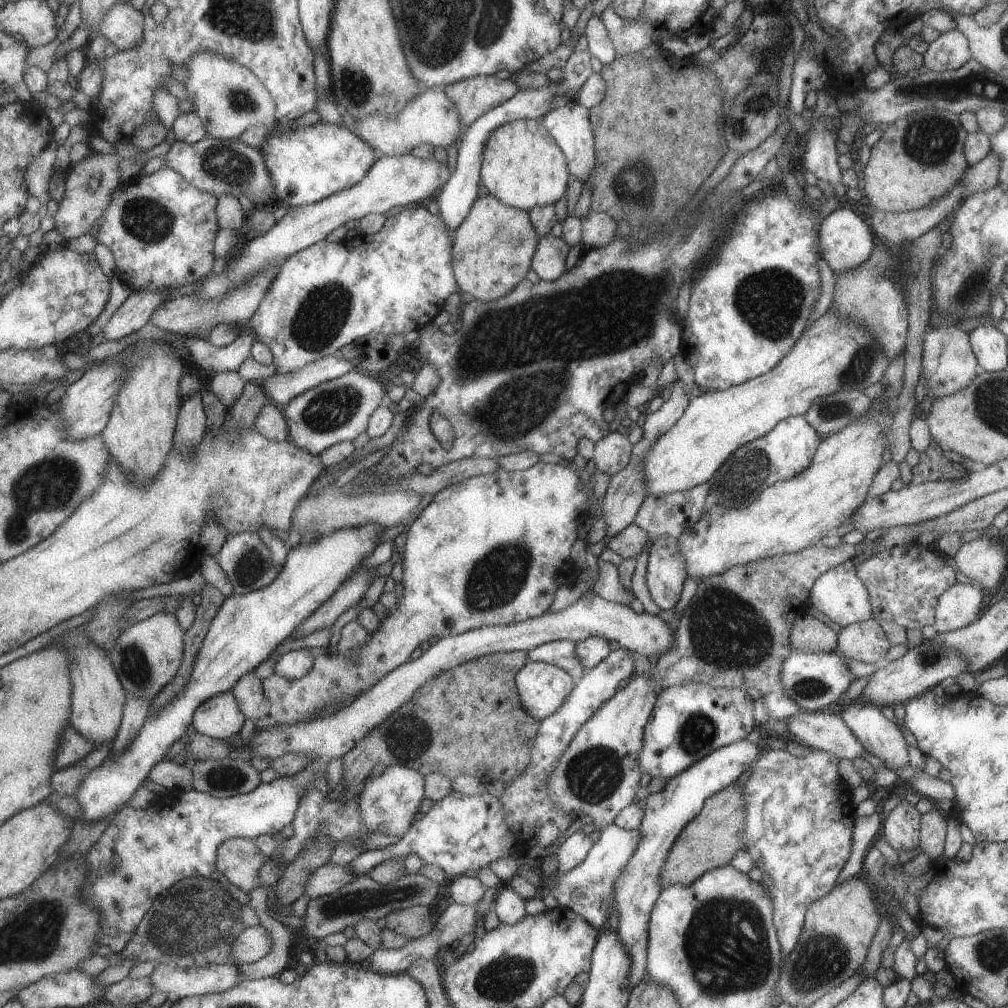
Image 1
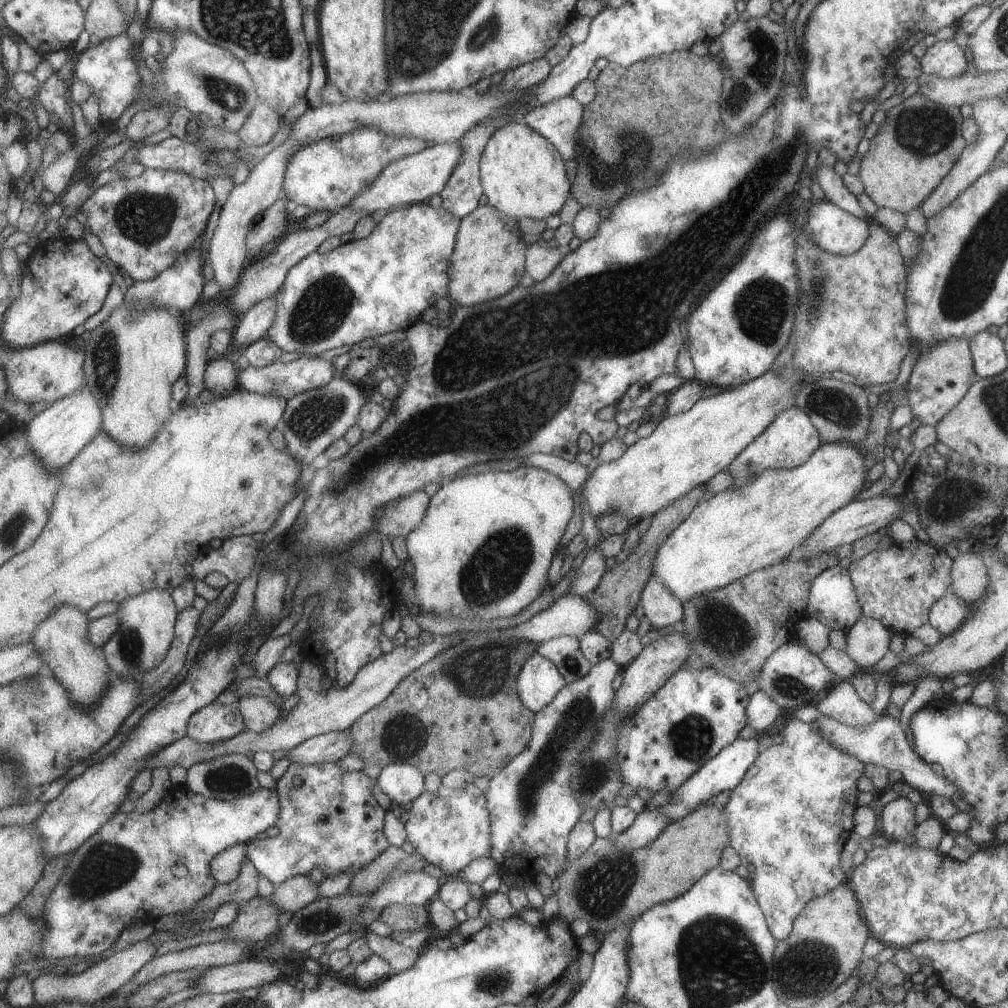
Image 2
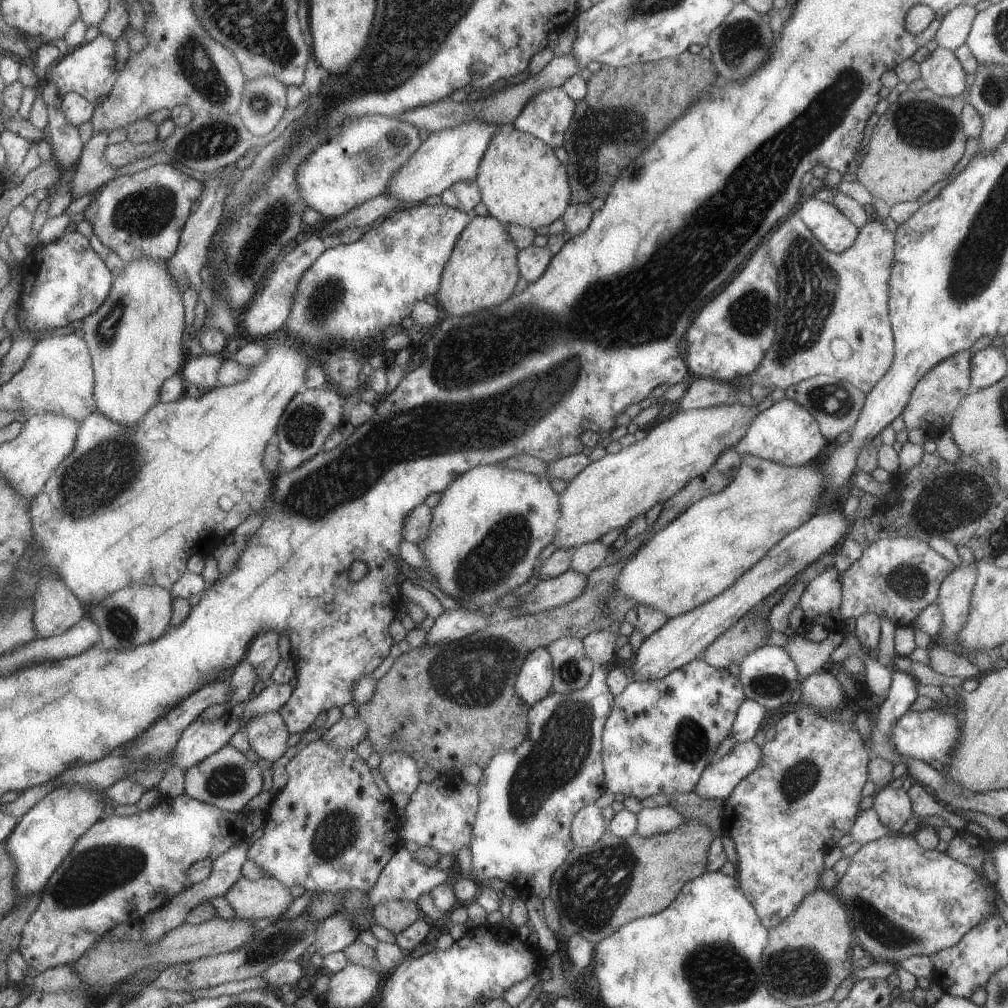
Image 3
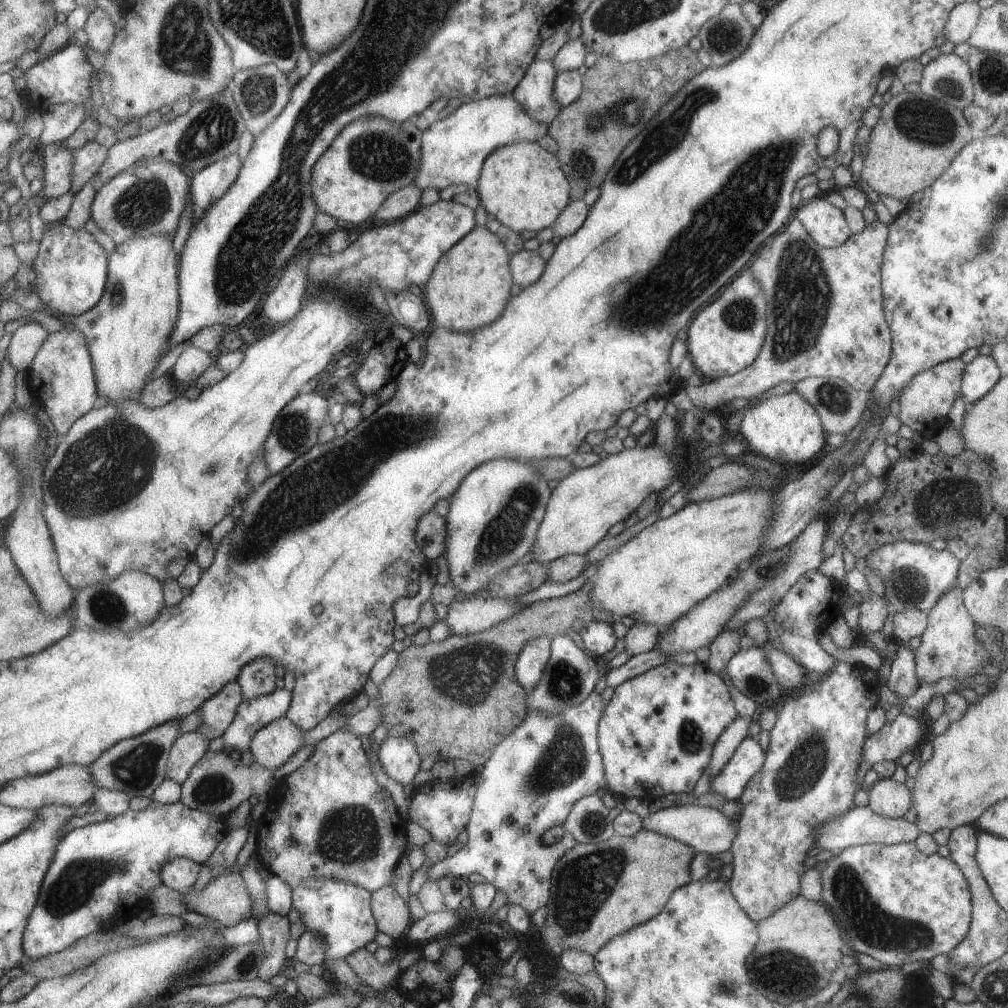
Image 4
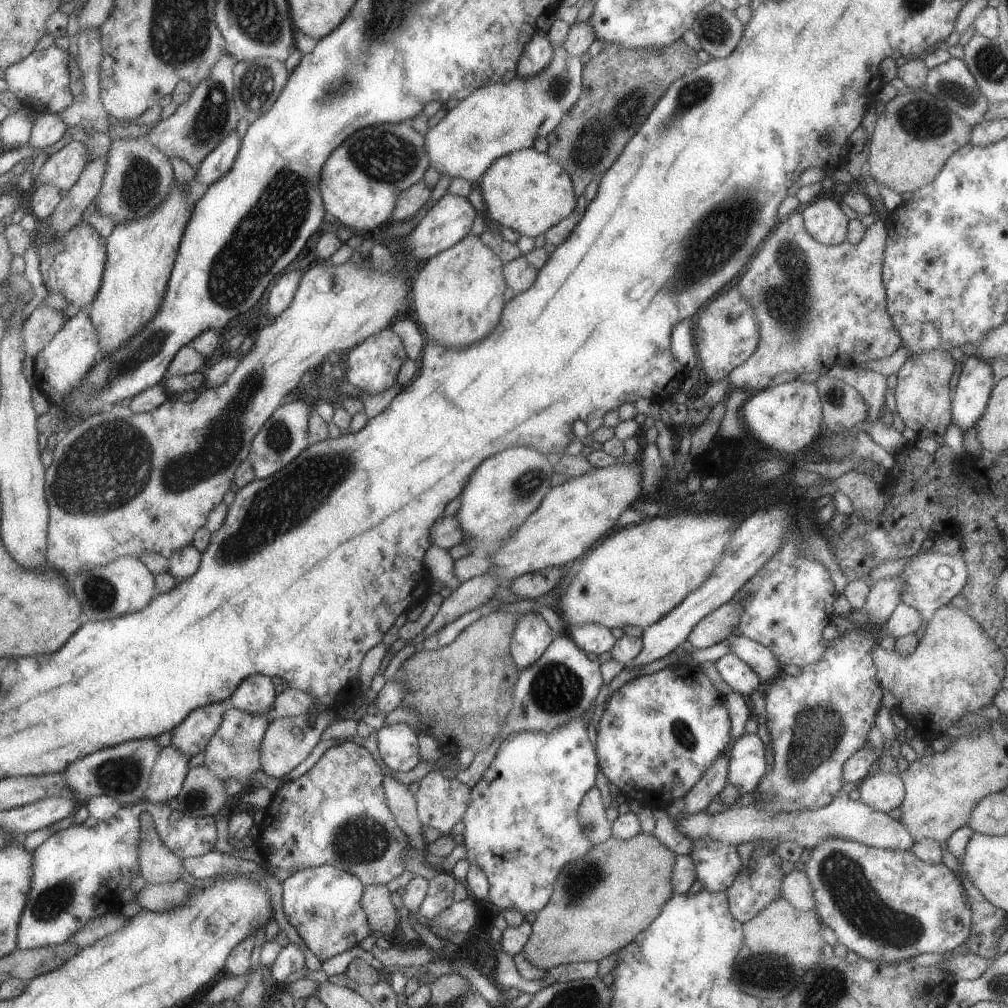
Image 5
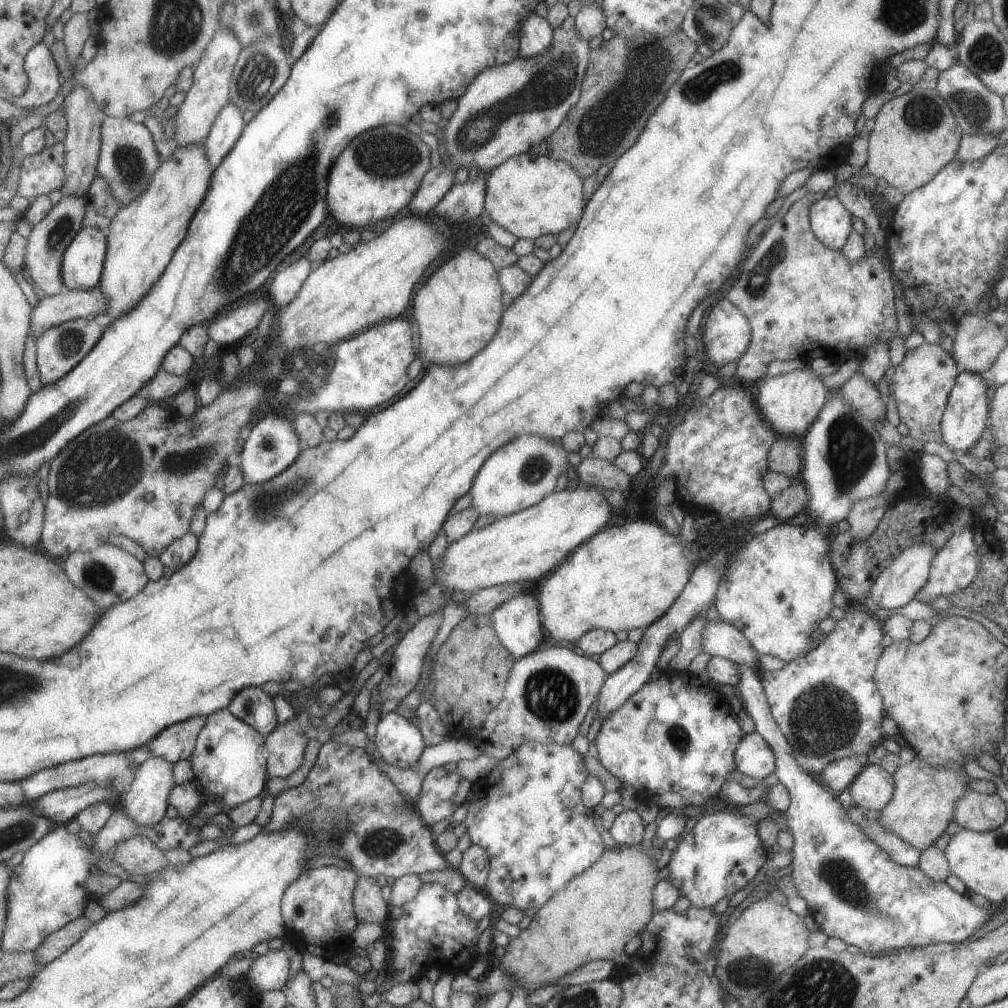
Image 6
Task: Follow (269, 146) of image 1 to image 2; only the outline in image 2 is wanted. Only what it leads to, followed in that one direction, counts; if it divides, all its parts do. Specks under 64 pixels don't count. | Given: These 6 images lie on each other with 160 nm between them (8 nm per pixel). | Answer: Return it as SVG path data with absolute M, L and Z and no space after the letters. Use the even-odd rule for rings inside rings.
M360 127L337 137L325 137L301 145L289 158L284 172L282 192L289 204L304 204L309 212L335 211L362 191L391 161L418 153L427 147L421 139L394 137L375 127Z

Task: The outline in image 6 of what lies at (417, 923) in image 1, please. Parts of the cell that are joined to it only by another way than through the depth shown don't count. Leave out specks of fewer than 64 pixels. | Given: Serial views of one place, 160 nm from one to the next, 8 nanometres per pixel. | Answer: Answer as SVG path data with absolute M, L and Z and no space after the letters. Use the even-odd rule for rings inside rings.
M357 877L352 892L352 907L358 922L383 923L389 922L387 903L381 897L381 887L373 877Z

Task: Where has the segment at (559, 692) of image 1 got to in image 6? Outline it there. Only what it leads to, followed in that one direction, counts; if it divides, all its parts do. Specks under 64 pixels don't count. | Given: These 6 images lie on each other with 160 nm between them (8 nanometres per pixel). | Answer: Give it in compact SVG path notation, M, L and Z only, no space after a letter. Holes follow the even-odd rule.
M529 592L519 593L490 613L495 634L514 660L537 650L545 640L538 602Z

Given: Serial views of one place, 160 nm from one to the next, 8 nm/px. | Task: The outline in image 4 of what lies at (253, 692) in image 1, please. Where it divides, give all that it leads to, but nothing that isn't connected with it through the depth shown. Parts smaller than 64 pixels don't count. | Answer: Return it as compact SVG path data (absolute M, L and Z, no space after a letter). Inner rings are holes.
M279 717L255 731L248 749L255 763L274 769L303 746L303 733L287 717Z

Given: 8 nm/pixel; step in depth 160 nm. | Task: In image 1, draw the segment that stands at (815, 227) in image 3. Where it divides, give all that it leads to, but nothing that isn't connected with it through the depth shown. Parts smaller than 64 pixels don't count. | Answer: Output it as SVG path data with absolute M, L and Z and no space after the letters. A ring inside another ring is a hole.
M840 207L833 210L829 216L821 220L817 228L821 258L833 272L843 272L843 270L859 266L861 262L867 260L867 256L875 248L876 239L871 228L867 226L863 218L851 212L849 208Z

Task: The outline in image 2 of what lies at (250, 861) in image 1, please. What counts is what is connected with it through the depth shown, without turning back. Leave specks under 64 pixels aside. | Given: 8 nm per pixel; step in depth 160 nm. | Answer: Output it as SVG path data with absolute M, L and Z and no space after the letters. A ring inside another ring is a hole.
M246 843L234 844L228 846L215 854L209 863L211 876L217 883L230 883L238 874L241 868L241 863L246 859Z

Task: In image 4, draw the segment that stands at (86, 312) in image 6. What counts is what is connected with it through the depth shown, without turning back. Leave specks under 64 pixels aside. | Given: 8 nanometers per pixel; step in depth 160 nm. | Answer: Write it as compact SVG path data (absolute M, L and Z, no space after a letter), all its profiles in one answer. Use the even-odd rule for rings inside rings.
M36 322L25 323L11 333L6 359L16 372L28 373L31 361L46 336L45 327Z

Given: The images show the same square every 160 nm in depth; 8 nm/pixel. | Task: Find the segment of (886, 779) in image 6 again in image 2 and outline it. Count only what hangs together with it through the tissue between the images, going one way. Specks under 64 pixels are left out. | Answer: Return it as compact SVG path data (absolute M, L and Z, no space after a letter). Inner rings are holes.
M907 797L891 800L878 812L878 833L892 841L907 842L914 833L914 804Z

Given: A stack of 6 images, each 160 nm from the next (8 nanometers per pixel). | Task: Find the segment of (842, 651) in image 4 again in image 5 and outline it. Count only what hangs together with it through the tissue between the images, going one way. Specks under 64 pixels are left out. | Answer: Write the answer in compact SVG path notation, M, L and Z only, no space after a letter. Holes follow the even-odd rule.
M951 604L940 606L933 615L931 619L926 622L926 627L924 634L918 640L915 650L912 650L911 654L898 655L894 650L886 651L881 649L879 645L871 651L871 660L876 666L876 680L880 684L880 687L883 690L889 690L889 692L894 696L895 707L899 707L900 713L904 714L908 724L910 724L917 731L917 736L925 740L933 740L943 734L943 731L949 726L956 726L957 719L965 713L965 711L978 712L978 709L986 704L992 702L994 694L1000 688L1000 681L1005 677L1005 663L1006 658L1003 656L1003 653L998 649L998 646L992 641L987 633L973 620L963 609L954 607Z

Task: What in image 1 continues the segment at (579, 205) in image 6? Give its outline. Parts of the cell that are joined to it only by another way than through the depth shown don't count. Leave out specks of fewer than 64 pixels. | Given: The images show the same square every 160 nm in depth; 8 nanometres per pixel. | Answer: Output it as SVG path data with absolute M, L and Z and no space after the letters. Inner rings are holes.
M519 119L491 130L482 154L480 183L489 191L489 195L495 196L503 205L529 211L535 206L555 204L566 194L569 177L565 156L539 121Z

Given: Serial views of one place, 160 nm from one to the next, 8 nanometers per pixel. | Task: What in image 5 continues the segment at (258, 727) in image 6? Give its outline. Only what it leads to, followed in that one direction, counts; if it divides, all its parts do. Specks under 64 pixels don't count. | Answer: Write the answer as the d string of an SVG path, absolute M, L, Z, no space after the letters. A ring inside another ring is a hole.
M252 674L244 678L228 698L236 709L246 713L264 715L277 710L273 684L268 676Z

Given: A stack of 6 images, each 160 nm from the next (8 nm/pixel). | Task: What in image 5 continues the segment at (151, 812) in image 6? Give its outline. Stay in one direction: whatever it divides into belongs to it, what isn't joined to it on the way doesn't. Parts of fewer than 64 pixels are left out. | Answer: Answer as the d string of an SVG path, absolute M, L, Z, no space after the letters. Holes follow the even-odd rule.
M175 745L163 747L152 766L148 787L143 800L152 803L167 803L182 787L187 774L189 757Z

